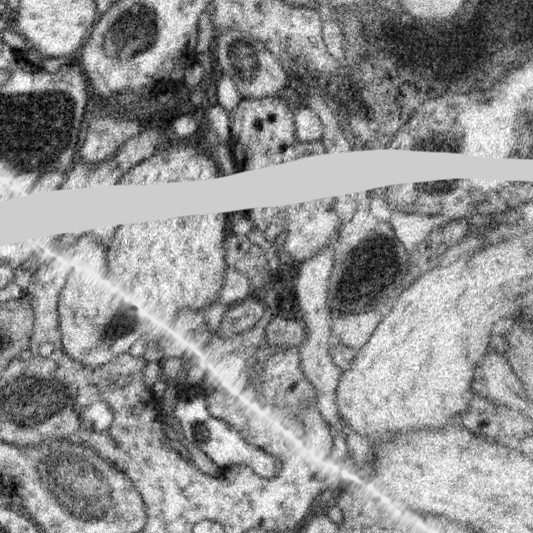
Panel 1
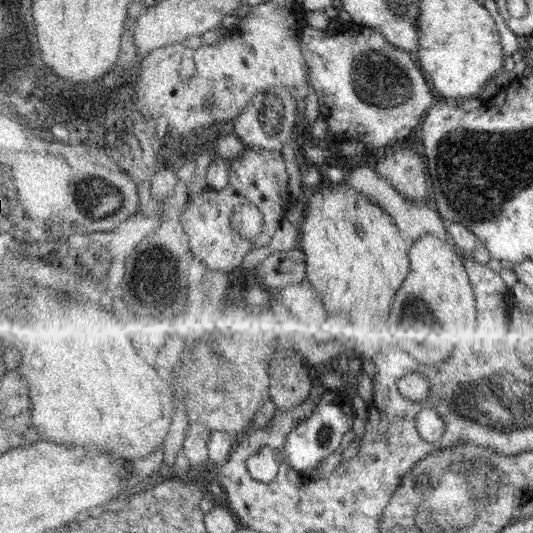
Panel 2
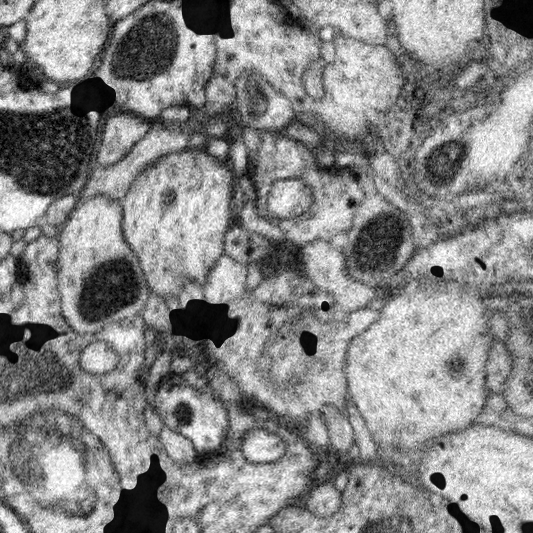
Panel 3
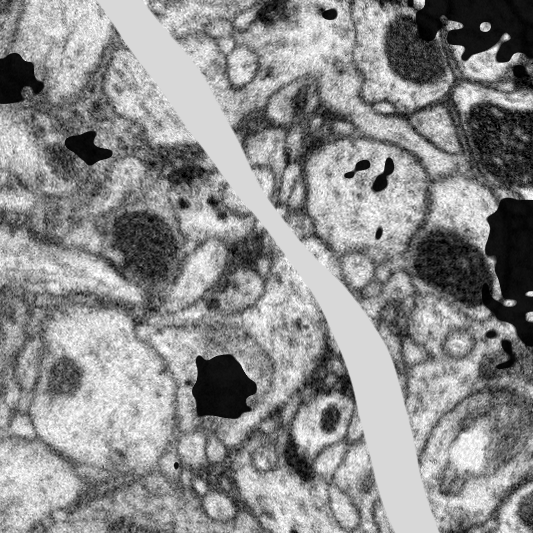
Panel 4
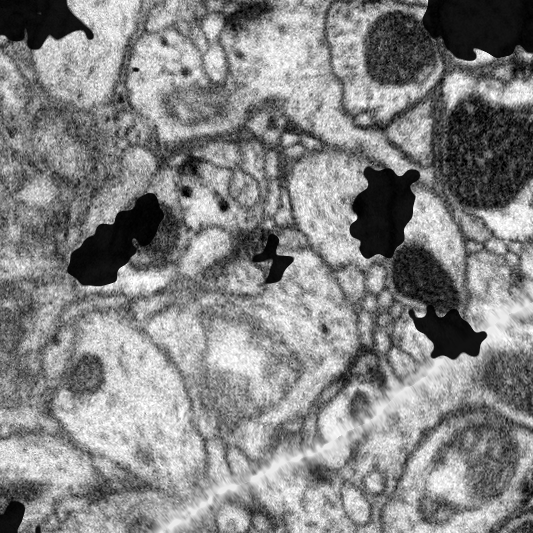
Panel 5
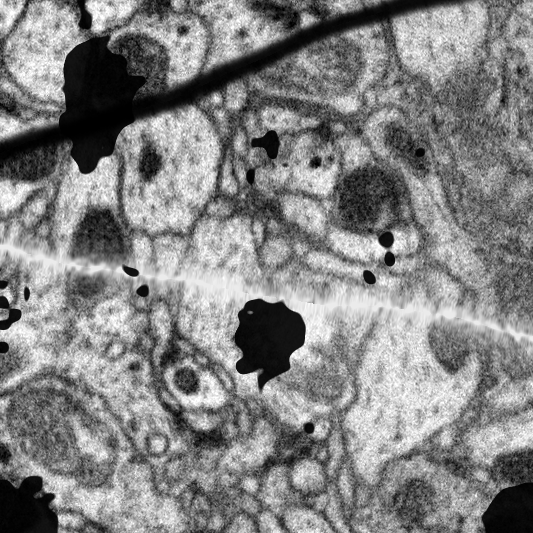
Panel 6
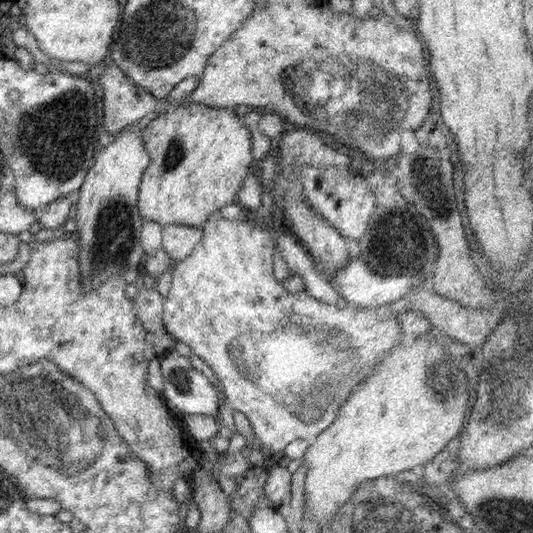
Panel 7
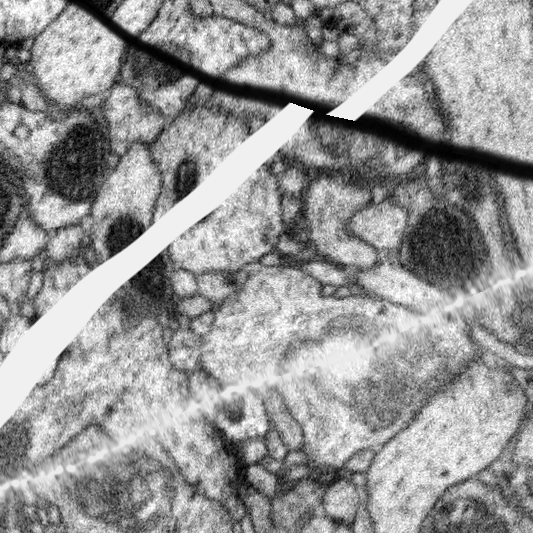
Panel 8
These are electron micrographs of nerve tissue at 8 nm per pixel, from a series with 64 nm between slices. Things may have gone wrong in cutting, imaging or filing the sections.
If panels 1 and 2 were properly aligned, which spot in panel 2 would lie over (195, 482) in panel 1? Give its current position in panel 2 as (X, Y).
(327, 491)

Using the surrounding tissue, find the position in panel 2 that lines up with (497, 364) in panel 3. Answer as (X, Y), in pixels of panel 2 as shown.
(20, 387)

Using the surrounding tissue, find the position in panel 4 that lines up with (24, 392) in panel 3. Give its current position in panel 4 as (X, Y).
(524, 377)

